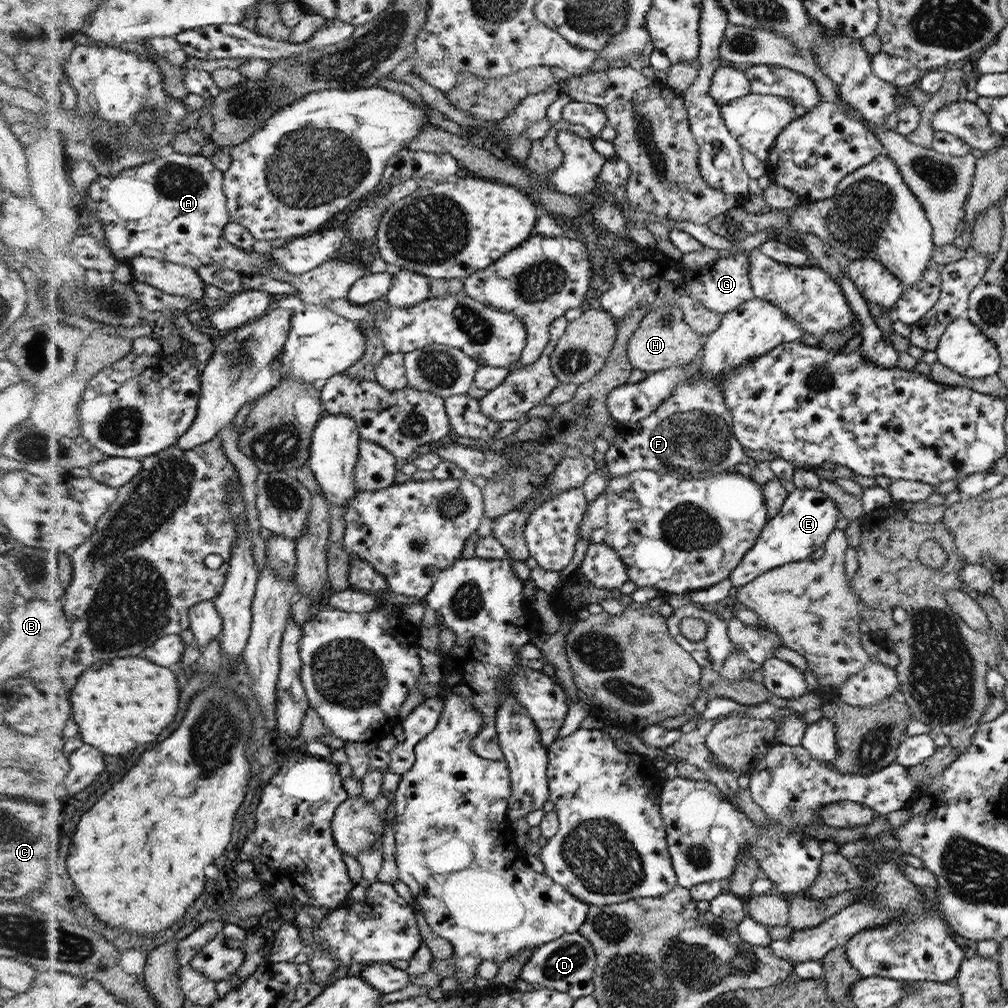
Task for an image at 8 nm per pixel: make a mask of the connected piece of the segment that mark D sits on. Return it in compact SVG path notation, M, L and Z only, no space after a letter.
M580 932L568 933L536 947L524 964L520 978L531 985L538 985L539 988L566 991L572 998L577 999L594 993L597 965L598 955L595 953L595 947L591 945L591 941L584 938Z

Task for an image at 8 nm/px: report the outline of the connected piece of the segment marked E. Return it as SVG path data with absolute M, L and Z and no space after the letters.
M797 489L789 493L780 510L767 521L758 540L746 554L742 562L732 570L730 580L733 586L744 586L760 574L778 568L788 562L798 562L811 558L812 553L824 547L831 532L837 530L838 507L820 490Z

